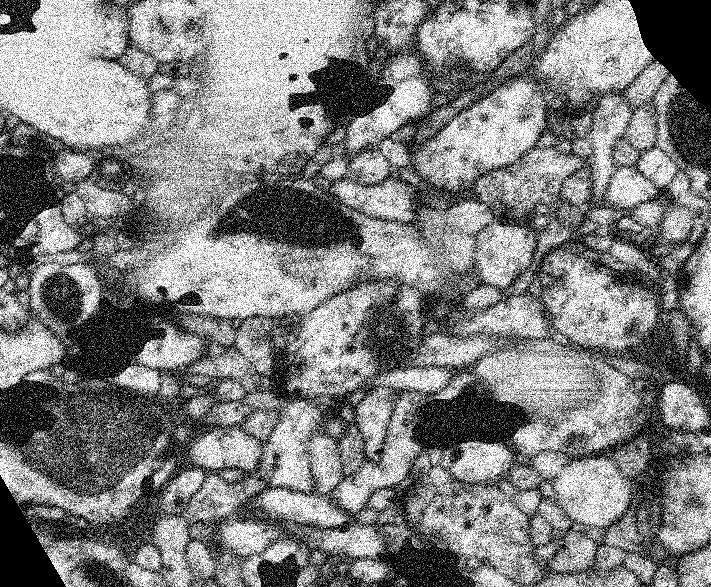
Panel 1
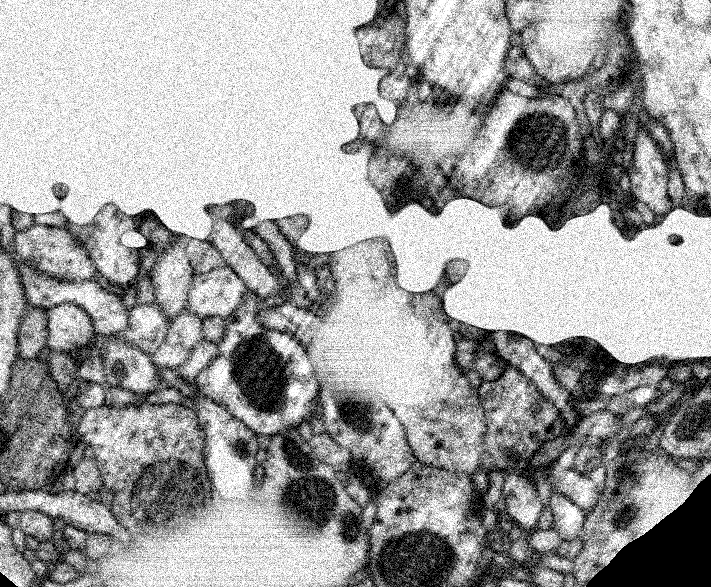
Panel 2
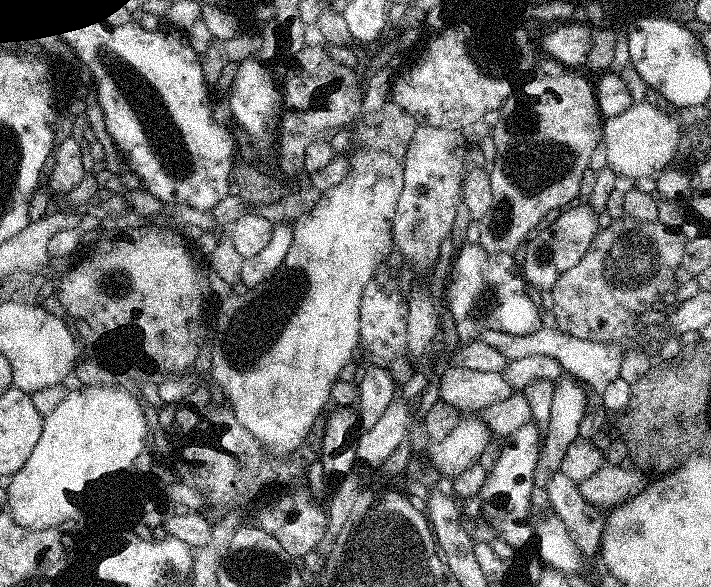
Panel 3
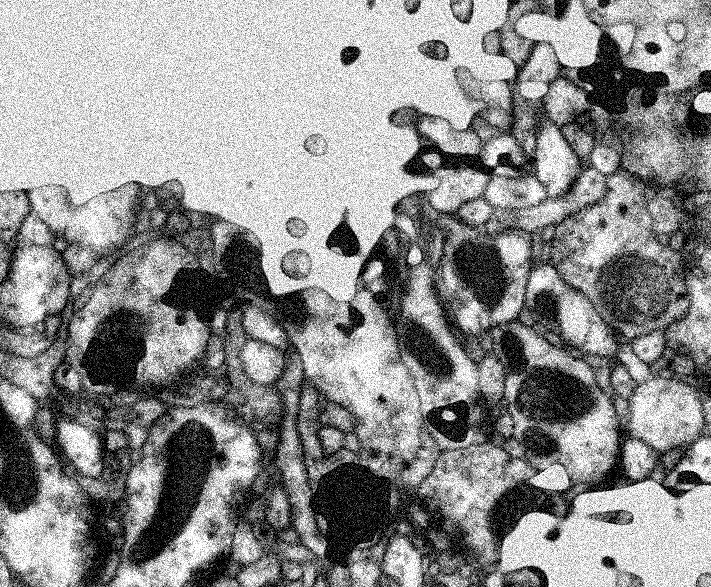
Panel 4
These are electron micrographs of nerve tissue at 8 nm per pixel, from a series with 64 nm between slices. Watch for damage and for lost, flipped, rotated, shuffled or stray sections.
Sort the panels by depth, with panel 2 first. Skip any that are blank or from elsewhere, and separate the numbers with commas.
2, 4, 3, 1

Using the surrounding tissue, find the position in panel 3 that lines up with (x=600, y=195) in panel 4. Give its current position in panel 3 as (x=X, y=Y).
(x=610, y=360)

